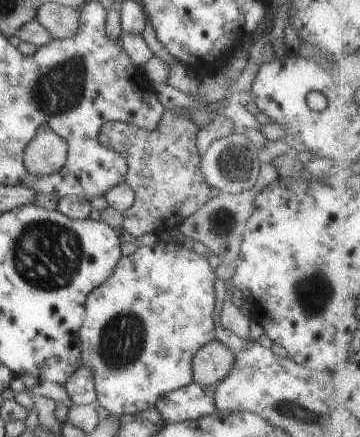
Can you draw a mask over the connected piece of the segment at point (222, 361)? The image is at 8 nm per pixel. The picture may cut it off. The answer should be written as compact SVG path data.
M210 340L193 357L193 381L203 388L219 383L230 373L235 354L219 340Z

